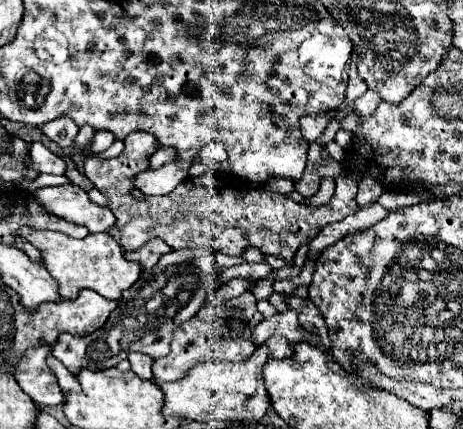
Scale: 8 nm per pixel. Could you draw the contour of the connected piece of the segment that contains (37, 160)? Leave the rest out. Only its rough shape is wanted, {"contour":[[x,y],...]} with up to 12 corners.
{"contour":[[38,141],[30,145],[28,169],[64,175],[66,161]]}

